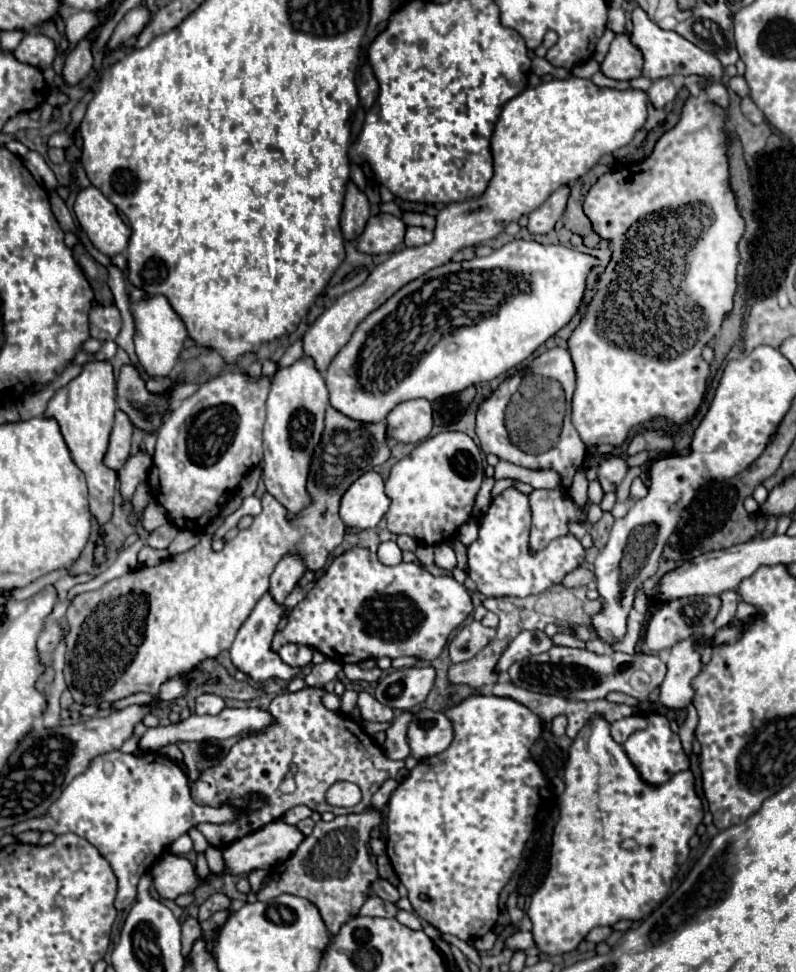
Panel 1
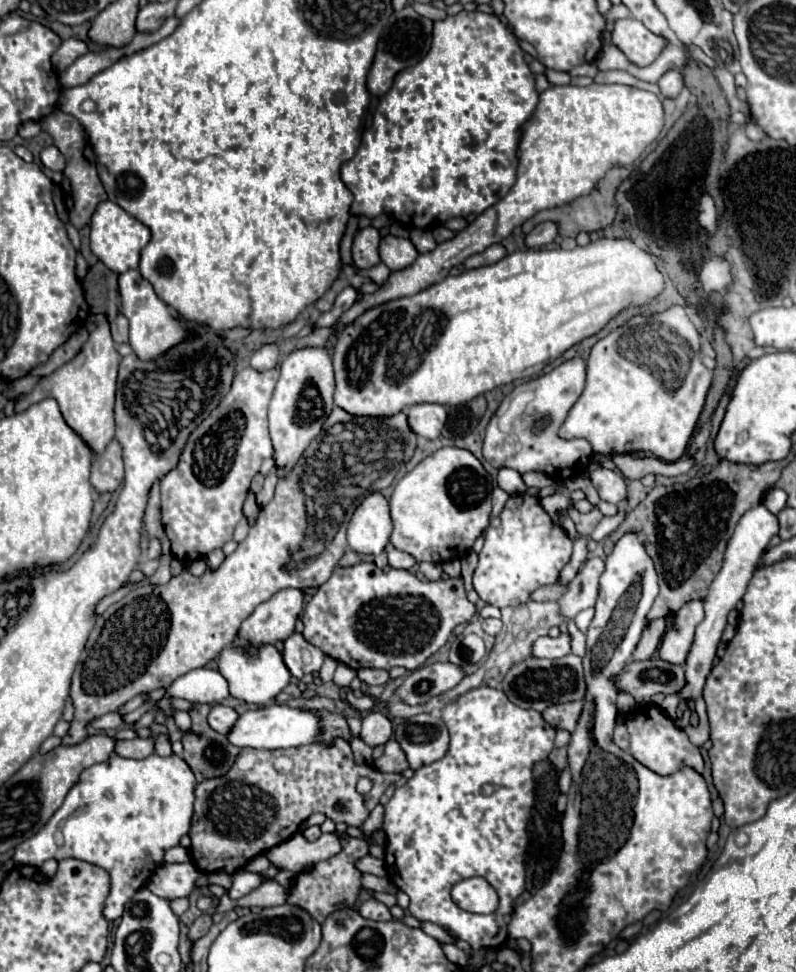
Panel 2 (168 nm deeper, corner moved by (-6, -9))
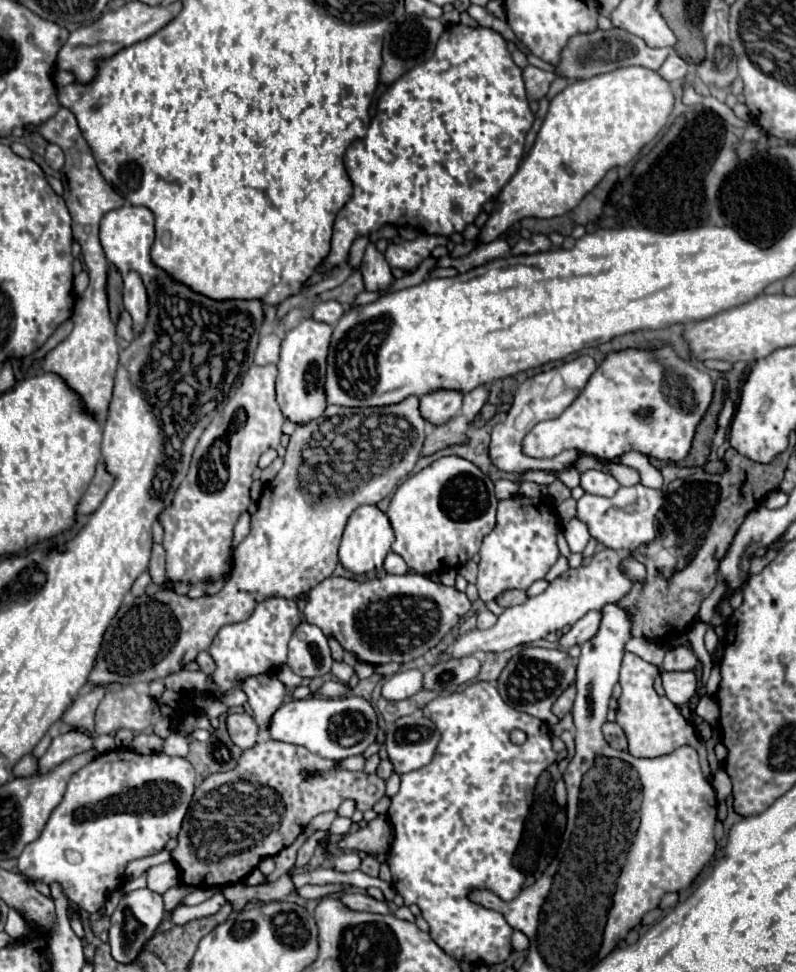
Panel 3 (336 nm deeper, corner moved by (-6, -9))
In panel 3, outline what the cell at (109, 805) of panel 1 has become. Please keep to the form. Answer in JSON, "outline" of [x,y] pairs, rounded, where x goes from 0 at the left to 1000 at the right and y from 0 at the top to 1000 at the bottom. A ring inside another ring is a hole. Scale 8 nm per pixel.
{"outline":[[[166,771],[128,775],[88,799],[80,822],[65,834],[53,859],[23,882],[23,894],[40,906],[53,906],[58,910],[75,908],[85,925],[98,929],[111,939],[123,939],[131,933],[133,923],[156,908],[156,894],[161,886],[196,880],[206,873],[211,863],[224,859],[244,812],[244,789],[229,779],[214,779],[206,775],[176,777]]]}

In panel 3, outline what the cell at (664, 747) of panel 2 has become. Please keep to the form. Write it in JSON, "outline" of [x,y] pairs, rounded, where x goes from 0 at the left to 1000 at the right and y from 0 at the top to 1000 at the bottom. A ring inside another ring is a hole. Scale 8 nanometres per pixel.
{"outline":[[[791,670],[784,672],[781,686],[779,686],[779,701],[776,701],[779,707],[781,707],[781,715],[776,719],[774,744],[784,750],[784,754],[789,758],[791,775],[796,779],[817,779],[819,781],[819,779],[839,777],[857,766],[867,766],[877,773],[882,793],[887,797],[887,801],[892,801],[894,795],[892,795],[892,789],[889,789],[884,762],[879,762],[872,748],[857,738],[852,727],[847,723],[842,723],[842,719],[837,719],[837,717],[832,717],[822,711],[822,699],[824,699],[827,692],[829,692],[829,688],[824,684],[804,678],[802,674],[796,674]]]}

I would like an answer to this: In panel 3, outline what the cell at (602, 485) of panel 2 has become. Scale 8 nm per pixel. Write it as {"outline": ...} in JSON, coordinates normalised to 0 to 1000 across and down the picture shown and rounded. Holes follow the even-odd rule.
{"outline":[[[734,485],[731,487],[731,503],[741,509],[756,509],[769,511],[776,505],[779,497],[759,485]]]}

